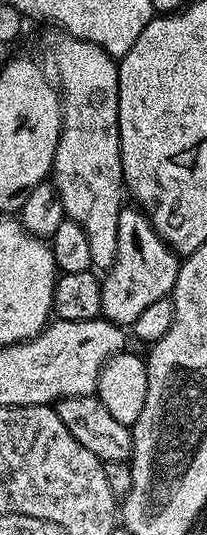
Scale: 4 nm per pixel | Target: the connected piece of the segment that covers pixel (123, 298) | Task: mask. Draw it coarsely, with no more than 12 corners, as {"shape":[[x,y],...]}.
{"shape":[[146,211],[119,212],[101,312],[129,328],[172,295],[178,255]]}

